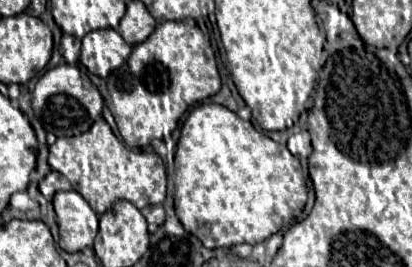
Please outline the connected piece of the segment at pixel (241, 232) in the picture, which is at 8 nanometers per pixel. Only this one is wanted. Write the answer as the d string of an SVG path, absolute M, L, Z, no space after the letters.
M205 103L191 109L181 127L175 153L175 213L185 231L197 235L207 249L239 243L257 245L273 233L287 229L303 213L305 201L307 183L301 175L301 165L285 145L259 133L251 121L241 121L223 105Z

